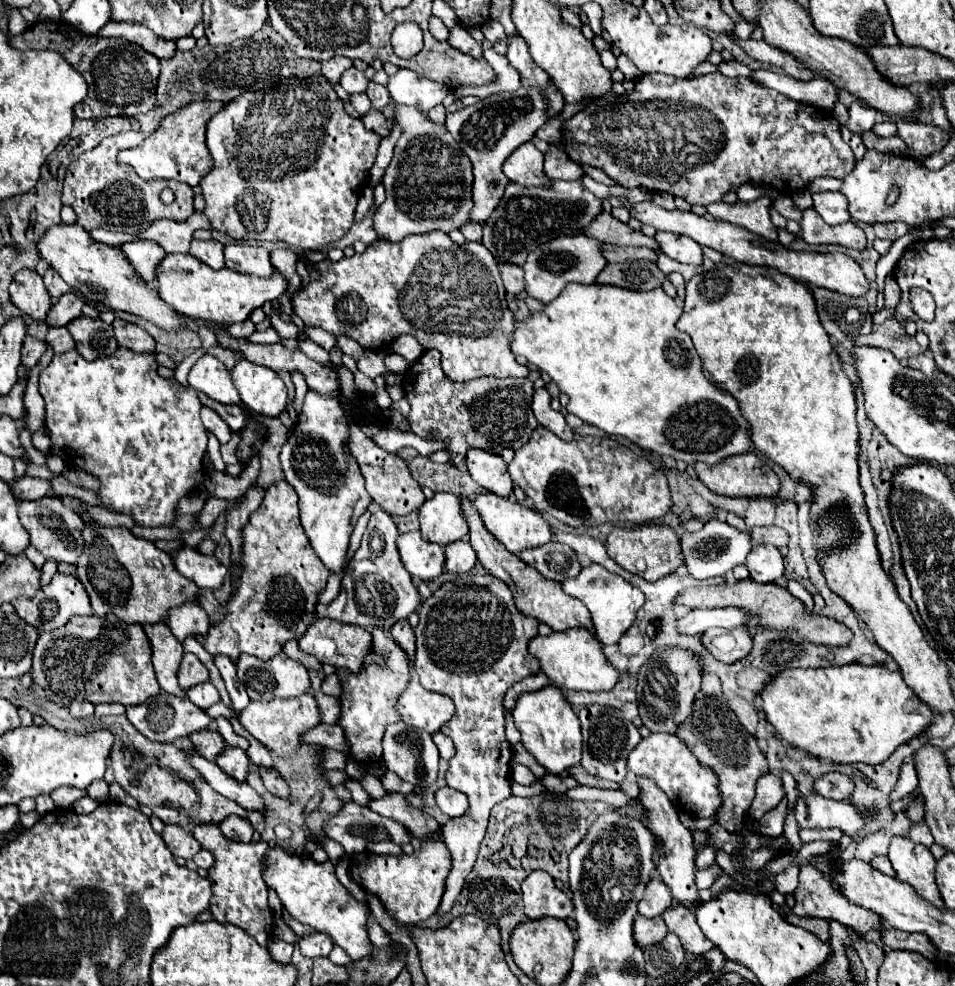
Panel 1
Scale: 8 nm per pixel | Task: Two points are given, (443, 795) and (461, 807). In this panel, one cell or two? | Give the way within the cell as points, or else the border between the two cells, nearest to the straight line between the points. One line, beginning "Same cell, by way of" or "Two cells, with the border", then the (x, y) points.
Same cell, by way of (451, 809)

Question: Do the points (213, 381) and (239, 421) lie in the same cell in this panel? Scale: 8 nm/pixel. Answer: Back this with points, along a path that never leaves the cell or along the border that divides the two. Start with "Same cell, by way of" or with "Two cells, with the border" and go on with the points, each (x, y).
Two cells, with the border (198, 391), (204, 392), (207, 396), (209, 396), (210, 399), (216, 400), (218, 403), (226, 405), (239, 405)

